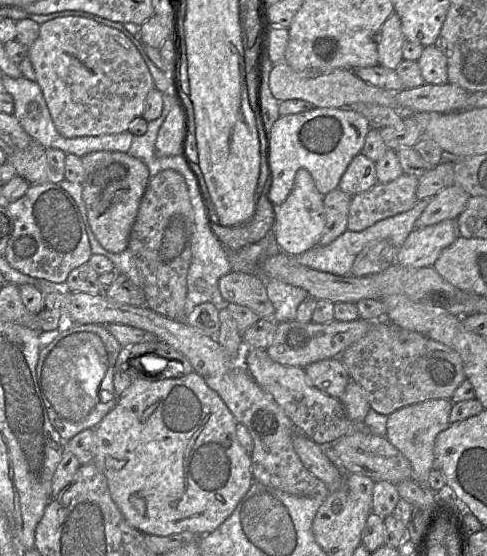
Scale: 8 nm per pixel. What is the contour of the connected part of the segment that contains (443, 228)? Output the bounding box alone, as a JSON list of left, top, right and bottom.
[396,219,460,267]

